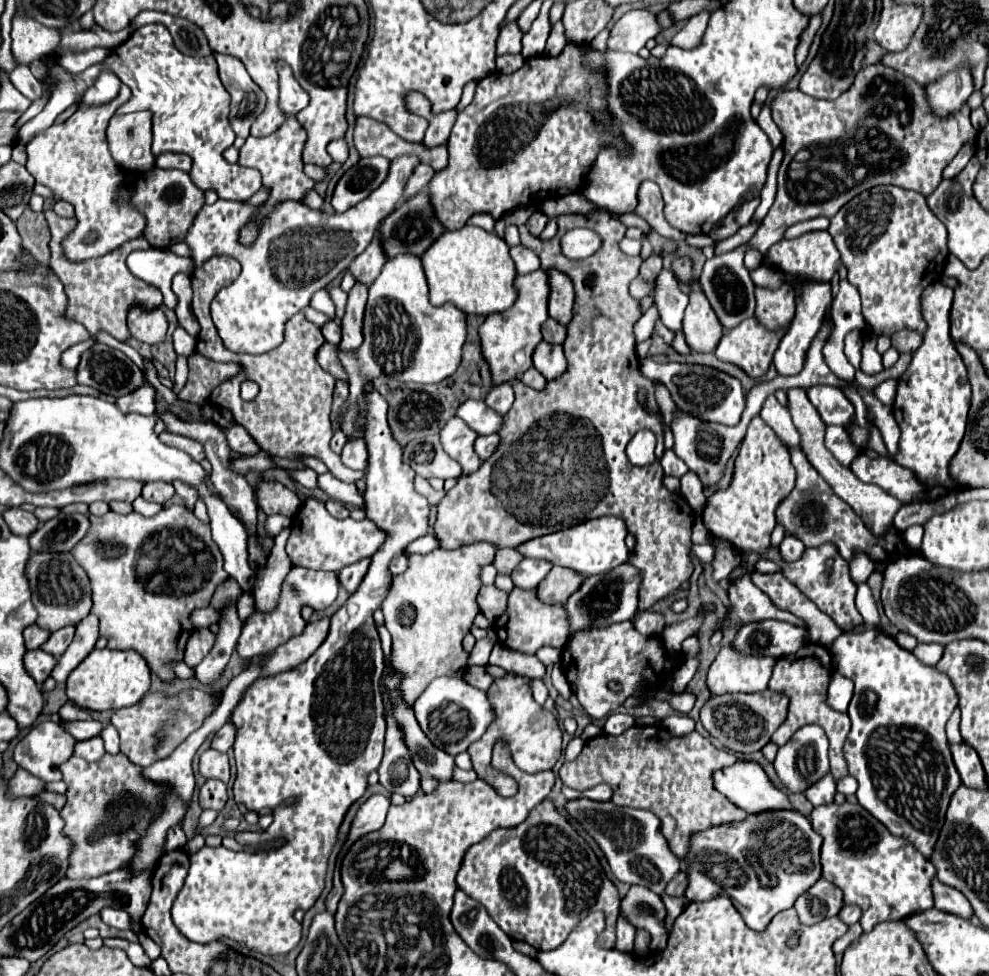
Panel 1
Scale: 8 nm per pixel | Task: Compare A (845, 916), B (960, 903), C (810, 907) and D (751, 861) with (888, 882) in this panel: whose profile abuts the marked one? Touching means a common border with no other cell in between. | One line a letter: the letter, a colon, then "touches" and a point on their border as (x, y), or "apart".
A: touches (858, 907)
B: touches (932, 891)
C: touches (837, 886)
D: touches (820, 846)

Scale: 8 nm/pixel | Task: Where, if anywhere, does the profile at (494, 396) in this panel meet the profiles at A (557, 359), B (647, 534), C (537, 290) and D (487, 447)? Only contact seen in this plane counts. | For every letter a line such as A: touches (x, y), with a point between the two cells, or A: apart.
A: apart
B: touches (513, 399)
C: touches (501, 383)
D: apart

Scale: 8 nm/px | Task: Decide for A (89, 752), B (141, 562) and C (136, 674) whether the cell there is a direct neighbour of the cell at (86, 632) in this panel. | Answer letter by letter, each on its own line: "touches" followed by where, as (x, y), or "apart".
A: apart
B: touches (98, 623)
C: touches (76, 666)

